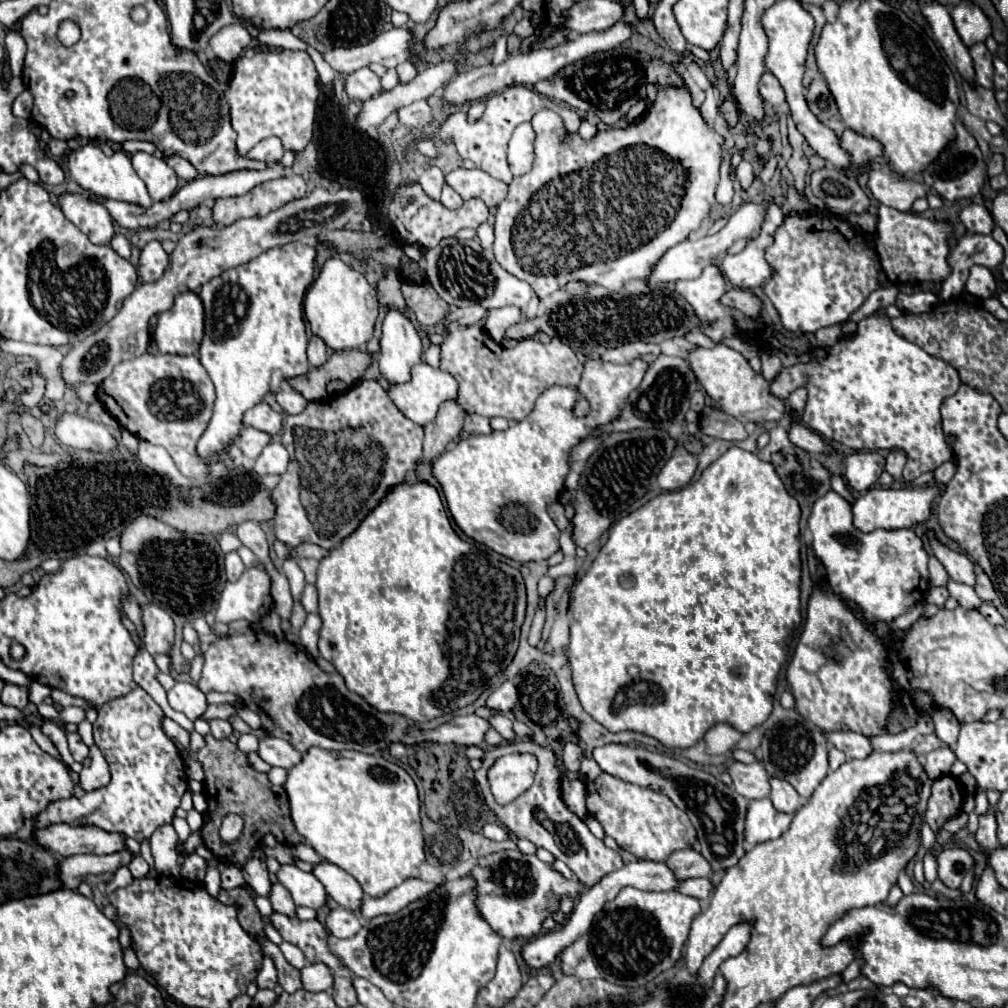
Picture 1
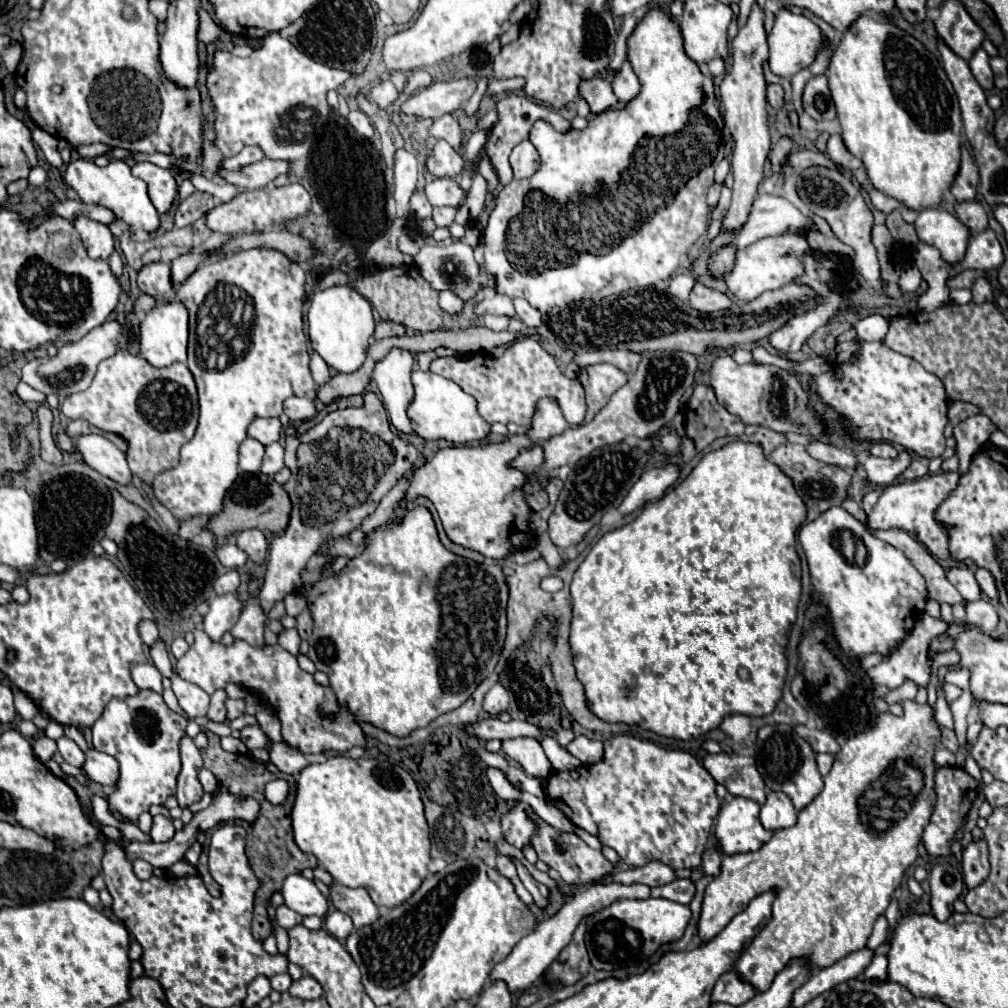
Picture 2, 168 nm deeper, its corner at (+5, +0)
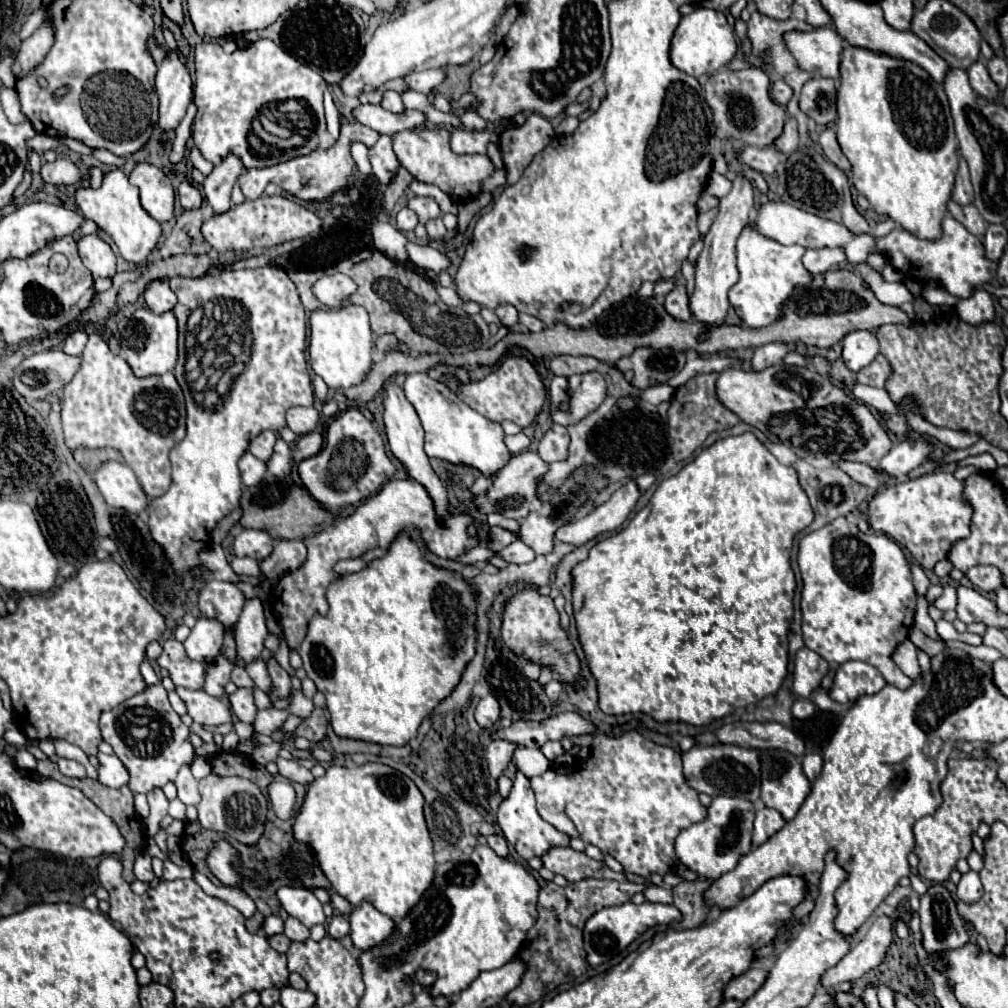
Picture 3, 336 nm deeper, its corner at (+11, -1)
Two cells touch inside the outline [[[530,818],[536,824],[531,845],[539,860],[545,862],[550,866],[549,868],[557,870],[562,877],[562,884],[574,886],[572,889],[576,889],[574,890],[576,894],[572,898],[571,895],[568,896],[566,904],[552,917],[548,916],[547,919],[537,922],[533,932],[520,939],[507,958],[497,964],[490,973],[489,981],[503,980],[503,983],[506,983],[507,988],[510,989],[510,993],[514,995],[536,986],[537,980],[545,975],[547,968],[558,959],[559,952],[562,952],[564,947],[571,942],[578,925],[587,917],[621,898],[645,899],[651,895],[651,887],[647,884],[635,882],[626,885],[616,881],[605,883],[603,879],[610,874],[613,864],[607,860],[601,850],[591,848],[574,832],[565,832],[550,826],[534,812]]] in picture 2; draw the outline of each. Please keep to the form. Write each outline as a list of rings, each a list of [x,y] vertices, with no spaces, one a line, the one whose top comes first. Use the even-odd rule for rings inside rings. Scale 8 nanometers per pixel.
[[[532,813],[530,818],[536,824],[534,835],[531,839],[531,845],[542,862],[545,862],[549,868],[558,871],[562,877],[562,884],[574,886],[572,889],[585,887],[593,882],[603,881],[610,874],[613,864],[607,860],[601,850],[596,850],[588,846],[582,838],[579,838],[574,832],[565,832],[554,826],[550,826],[536,813]]]
[[[605,881],[593,882],[593,884],[585,885],[574,890],[574,896],[568,896],[566,904],[556,912],[552,917],[537,922],[533,932],[520,939],[518,944],[514,946],[512,952],[507,958],[497,964],[490,973],[489,981],[503,980],[510,989],[510,993],[517,995],[523,991],[529,990],[536,986],[537,980],[545,975],[547,968],[558,959],[559,952],[571,942],[574,932],[578,929],[578,925],[585,921],[598,910],[610,906],[616,900],[621,898],[629,899],[645,899],[651,895],[651,887],[647,884],[638,882],[632,884],[622,884],[621,882]]]

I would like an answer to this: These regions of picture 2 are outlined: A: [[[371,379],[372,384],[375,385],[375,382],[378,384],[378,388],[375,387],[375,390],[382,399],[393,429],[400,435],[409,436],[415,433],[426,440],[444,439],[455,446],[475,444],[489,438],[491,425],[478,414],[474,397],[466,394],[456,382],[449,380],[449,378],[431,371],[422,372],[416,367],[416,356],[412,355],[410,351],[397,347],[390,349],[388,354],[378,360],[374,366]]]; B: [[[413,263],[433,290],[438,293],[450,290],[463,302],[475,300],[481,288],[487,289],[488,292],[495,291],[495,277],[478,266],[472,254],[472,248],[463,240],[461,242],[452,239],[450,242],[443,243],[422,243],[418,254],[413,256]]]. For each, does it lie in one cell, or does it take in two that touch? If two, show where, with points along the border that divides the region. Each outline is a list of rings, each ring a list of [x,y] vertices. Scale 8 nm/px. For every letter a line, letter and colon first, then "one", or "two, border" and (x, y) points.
A: two, border (416, 367), (411, 371), (410, 375), (414, 393), (405, 410), (414, 432)
B: one

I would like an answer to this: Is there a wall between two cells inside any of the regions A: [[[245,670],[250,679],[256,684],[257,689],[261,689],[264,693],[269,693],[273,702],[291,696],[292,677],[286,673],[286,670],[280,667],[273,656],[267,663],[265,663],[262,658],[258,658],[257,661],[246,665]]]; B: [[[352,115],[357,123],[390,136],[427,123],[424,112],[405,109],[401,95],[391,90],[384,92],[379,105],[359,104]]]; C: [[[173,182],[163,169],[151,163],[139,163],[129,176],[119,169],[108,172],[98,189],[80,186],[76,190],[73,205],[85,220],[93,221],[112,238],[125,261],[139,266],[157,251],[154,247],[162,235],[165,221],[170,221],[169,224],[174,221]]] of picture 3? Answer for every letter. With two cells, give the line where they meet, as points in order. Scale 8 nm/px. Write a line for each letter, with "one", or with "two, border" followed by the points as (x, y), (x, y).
A: two, border (267, 663), (267, 673), (272, 685), (269, 693)
B: two, border (379, 105), (396, 113), (405, 109)
C: two, border (129, 176), (129, 181), (138, 190), (141, 206), (163, 225)

